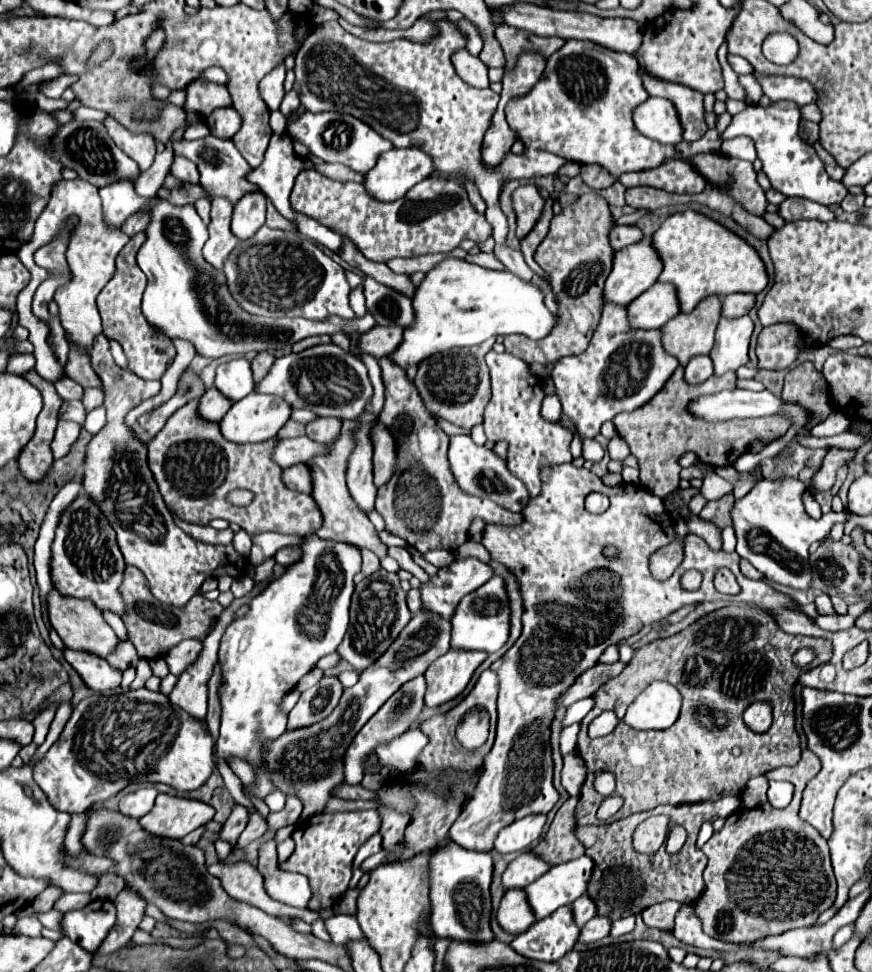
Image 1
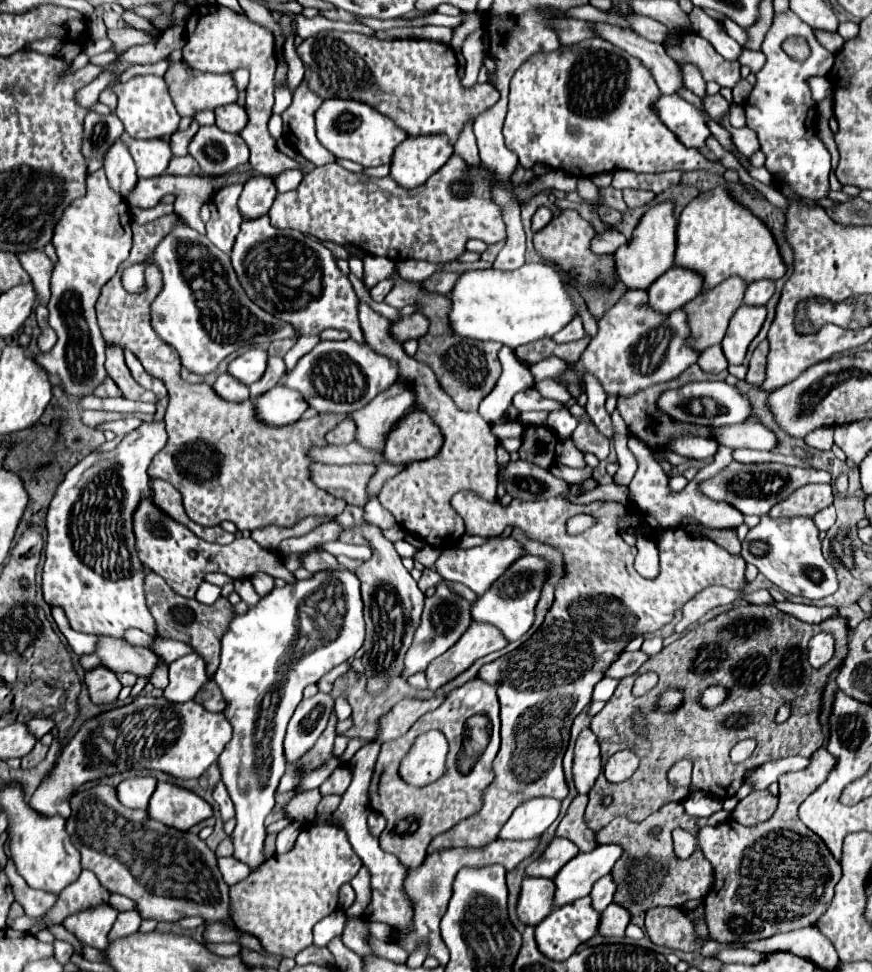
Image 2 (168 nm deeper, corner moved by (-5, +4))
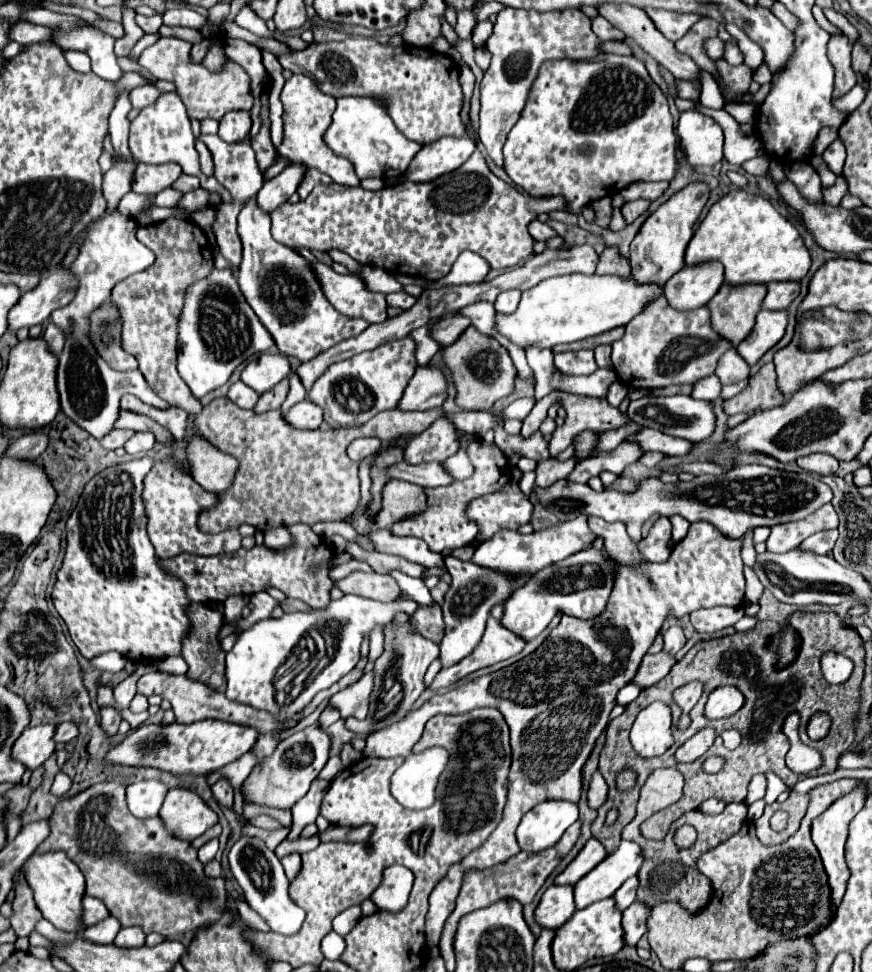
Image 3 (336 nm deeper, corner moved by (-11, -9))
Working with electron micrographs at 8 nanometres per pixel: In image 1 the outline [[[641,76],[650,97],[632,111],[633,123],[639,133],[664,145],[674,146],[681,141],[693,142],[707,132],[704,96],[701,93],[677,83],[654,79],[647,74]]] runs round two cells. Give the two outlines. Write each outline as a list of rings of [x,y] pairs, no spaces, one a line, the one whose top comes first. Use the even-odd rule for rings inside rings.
[[[647,74],[641,76],[650,96],[666,98],[675,106],[682,125],[682,141],[693,142],[707,132],[704,96],[701,93],[677,83],[654,79]]]
[[[650,96],[632,111],[635,128],[643,136],[664,145],[675,145],[682,141],[682,125],[677,110],[671,101]]]

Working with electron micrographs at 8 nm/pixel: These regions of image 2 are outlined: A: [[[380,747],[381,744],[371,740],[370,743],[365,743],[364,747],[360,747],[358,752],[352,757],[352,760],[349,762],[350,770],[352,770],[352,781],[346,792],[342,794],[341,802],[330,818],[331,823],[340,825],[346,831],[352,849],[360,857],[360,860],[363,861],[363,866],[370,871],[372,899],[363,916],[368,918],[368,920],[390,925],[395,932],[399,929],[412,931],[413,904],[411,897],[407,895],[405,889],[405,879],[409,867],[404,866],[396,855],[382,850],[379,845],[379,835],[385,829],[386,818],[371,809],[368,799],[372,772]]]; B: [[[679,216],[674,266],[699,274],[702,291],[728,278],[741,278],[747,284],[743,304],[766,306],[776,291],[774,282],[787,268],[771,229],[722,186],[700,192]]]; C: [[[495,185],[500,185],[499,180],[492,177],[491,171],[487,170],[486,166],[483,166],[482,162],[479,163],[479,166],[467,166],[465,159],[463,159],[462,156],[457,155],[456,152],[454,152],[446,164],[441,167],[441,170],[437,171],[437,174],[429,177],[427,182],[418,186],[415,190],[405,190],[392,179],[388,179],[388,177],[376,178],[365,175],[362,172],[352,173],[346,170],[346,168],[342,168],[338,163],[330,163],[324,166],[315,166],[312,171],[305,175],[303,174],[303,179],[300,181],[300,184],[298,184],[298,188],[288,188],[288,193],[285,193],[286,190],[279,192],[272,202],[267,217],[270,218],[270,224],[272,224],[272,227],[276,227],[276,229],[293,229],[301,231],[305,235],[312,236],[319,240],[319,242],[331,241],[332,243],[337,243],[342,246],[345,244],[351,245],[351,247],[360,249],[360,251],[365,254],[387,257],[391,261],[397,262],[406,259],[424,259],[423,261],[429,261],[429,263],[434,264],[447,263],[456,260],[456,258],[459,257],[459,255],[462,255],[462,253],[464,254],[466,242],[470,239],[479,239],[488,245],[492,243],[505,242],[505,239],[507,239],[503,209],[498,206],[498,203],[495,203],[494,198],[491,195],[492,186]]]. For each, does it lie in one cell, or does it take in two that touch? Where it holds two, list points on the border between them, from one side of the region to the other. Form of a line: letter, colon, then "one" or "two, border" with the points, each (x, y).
A: two, border (371, 809), (367, 815), (366, 824), (369, 831), (378, 838)
B: two, border (774, 281), (770, 278), (761, 278), (758, 281), (752, 281), (747, 284)
C: one

